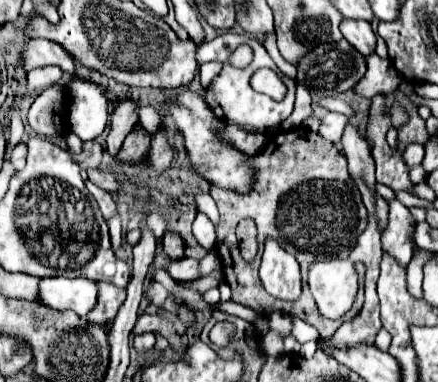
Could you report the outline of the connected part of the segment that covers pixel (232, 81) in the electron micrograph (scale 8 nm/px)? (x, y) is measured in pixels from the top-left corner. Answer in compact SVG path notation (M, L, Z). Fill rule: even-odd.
M227 32L227 34L221 34L221 36L217 36L215 40L241 40L241 42L245 42L245 44L249 44L251 48L253 48L253 52L255 52L255 58L253 58L253 62L247 66L247 68L233 68L233 66L225 66L215 78L213 78L213 82L211 82L211 88L207 90L207 100L209 100L209 104L217 110L221 110L223 112L223 116L225 118L231 118L231 120L227 120L227 122L235 122L235 124L241 124L241 126L251 126L251 128L255 128L255 130L267 130L267 128L271 128L271 126L277 126L277 124L281 124L291 112L293 112L293 102L295 102L295 80L293 78L289 78L289 76L285 76L277 66L275 66L275 62L271 60L271 56L267 54L267 50L265 50L265 46L263 46L263 42L261 40L257 40L257 38L253 38L253 36L249 36L249 34L235 34L235 32ZM263 66L267 66L267 68L273 68L275 72L279 72L279 74L283 74L283 82L287 84L287 88L289 88L289 92L287 92L287 96L281 100L281 102L275 102L275 100L271 100L269 96L265 96L265 94L259 94L259 92L255 92L253 88L251 88L251 84L249 84L249 78L253 76L253 72L257 70L257 68L263 68Z

